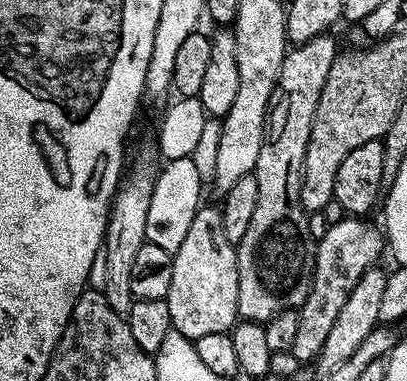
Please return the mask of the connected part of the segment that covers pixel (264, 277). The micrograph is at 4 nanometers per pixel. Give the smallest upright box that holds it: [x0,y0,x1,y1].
[235,32,339,322]

